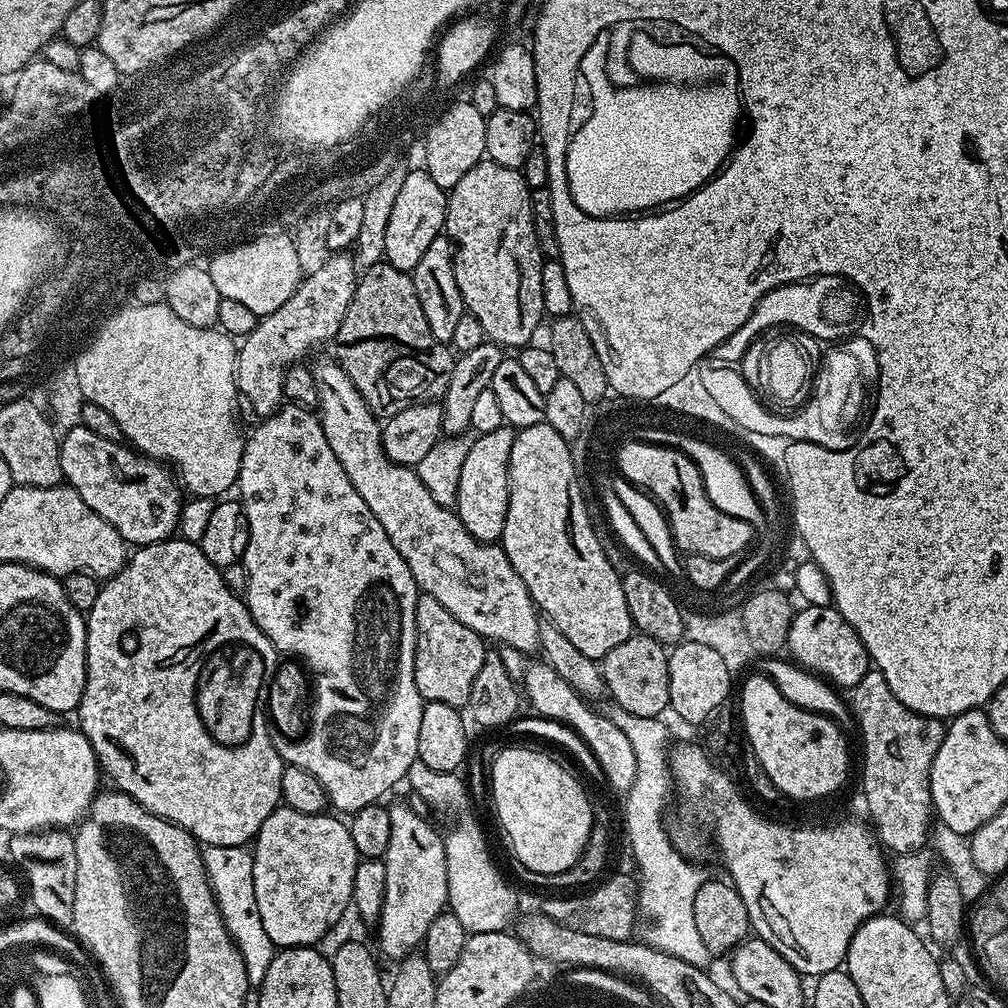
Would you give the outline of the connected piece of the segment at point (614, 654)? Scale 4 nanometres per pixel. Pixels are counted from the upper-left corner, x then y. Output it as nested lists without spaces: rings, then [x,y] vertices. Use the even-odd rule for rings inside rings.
[[[633,634],[619,646],[614,646],[602,661],[604,686],[611,703],[640,718],[663,717],[670,708],[670,686],[668,685],[669,649],[661,641]]]

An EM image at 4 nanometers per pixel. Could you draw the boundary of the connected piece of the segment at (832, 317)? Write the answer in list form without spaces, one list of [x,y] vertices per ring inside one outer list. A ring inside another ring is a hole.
[[[818,276],[809,281],[784,284],[766,293],[758,301],[750,318],[730,338],[715,348],[712,353],[713,359],[718,359],[715,361],[722,364],[734,362],[730,360],[743,359],[762,332],[784,324],[794,326],[803,335],[811,336],[820,342],[842,340],[853,331],[851,328],[856,320],[856,300],[858,304],[855,291],[841,277]]]

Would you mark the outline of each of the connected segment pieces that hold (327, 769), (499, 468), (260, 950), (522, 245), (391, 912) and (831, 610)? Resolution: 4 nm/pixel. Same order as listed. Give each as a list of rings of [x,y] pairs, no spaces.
[[[288,402],[288,403],[285,403],[285,404],[284,404],[284,405],[283,405],[283,406],[281,406],[281,407],[279,407],[279,408],[277,408],[277,409],[276,409],[276,411],[275,411],[275,412],[273,412],[273,413],[272,413],[272,415],[271,415],[271,416],[266,416],[266,417],[263,417],[263,419],[261,419],[261,420],[260,420],[260,421],[259,421],[259,423],[260,423],[260,425],[258,425],[258,426],[257,426],[257,428],[256,428],[256,429],[254,429],[254,430],[253,430],[253,432],[252,432],[252,433],[250,433],[250,434],[249,434],[249,433],[247,433],[247,436],[246,436],[246,439],[245,439],[245,441],[244,441],[244,453],[243,453],[243,454],[242,454],[242,466],[241,466],[241,467],[240,467],[240,479],[239,479],[239,481],[238,481],[238,496],[239,496],[239,499],[240,499],[240,500],[241,500],[241,501],[242,501],[242,503],[243,503],[243,506],[244,506],[244,513],[245,513],[245,514],[246,514],[246,522],[247,522],[247,523],[248,523],[248,545],[247,545],[247,546],[246,546],[246,550],[245,550],[245,551],[244,551],[244,558],[243,558],[243,561],[242,561],[242,563],[243,563],[243,566],[244,566],[244,568],[245,568],[245,574],[246,574],[246,575],[247,575],[247,576],[248,576],[248,582],[247,582],[247,587],[246,587],[246,603],[247,603],[247,606],[248,606],[248,609],[249,609],[249,610],[250,610],[250,614],[251,614],[251,615],[252,615],[252,617],[253,617],[253,618],[254,618],[254,622],[255,622],[255,623],[256,623],[256,625],[258,625],[258,627],[259,627],[259,628],[260,628],[260,629],[261,629],[261,630],[262,630],[262,634],[266,634],[266,638],[270,638],[270,642],[271,642],[271,643],[272,643],[272,645],[274,645],[274,647],[275,647],[275,648],[276,648],[276,650],[277,650],[277,653],[280,653],[280,654],[287,654],[287,655],[288,655],[288,656],[289,656],[289,657],[292,657],[292,658],[295,658],[295,659],[296,659],[296,660],[297,660],[297,661],[300,661],[300,662],[302,662],[302,664],[303,664],[303,667],[304,667],[304,668],[305,668],[305,669],[307,669],[307,671],[308,671],[308,672],[309,672],[309,673],[310,673],[310,719],[309,719],[309,720],[308,720],[308,721],[307,721],[307,732],[305,732],[305,733],[304,733],[304,736],[303,736],[303,739],[302,739],[302,740],[300,740],[300,741],[299,741],[299,742],[297,742],[297,741],[295,741],[295,740],[288,740],[288,739],[281,739],[281,740],[280,740],[280,741],[279,741],[279,744],[278,744],[278,747],[279,747],[279,750],[280,750],[280,757],[282,757],[282,759],[283,759],[283,760],[284,760],[284,762],[285,762],[285,765],[288,765],[288,766],[291,766],[291,767],[293,767],[293,768],[301,768],[301,769],[302,769],[302,770],[306,770],[306,771],[307,771],[307,772],[309,772],[309,773],[310,773],[310,774],[314,774],[314,778],[318,778],[318,782],[322,782],[322,786],[323,786],[323,787],[324,787],[324,789],[325,789],[325,790],[327,790],[327,791],[328,791],[328,803],[329,803],[329,805],[331,805],[331,807],[332,807],[332,808],[333,808],[333,809],[335,809],[335,811],[336,811],[336,812],[337,812],[337,813],[340,813],[340,814],[351,814],[351,813],[353,813],[353,812],[355,812],[355,811],[356,811],[356,809],[358,809],[358,808],[361,808],[361,807],[362,807],[362,806],[366,806],[366,805],[367,805],[367,804],[375,804],[375,803],[377,803],[377,801],[379,801],[379,800],[380,800],[380,799],[381,799],[381,798],[384,798],[384,797],[380,797],[380,796],[384,796],[384,795],[386,795],[386,794],[387,794],[387,792],[388,792],[388,791],[390,791],[390,790],[391,790],[391,788],[392,788],[392,787],[394,787],[394,786],[395,786],[395,784],[396,784],[396,783],[398,783],[398,782],[400,782],[400,783],[401,783],[401,781],[403,781],[403,780],[404,780],[404,779],[405,779],[405,776],[406,776],[406,774],[407,774],[407,771],[408,771],[408,770],[410,770],[410,764],[411,764],[411,763],[412,763],[412,762],[414,762],[414,761],[415,761],[415,760],[416,760],[416,759],[417,759],[417,758],[416,758],[416,755],[417,755],[417,754],[418,754],[418,730],[419,730],[419,728],[421,728],[421,727],[422,727],[422,710],[423,710],[423,709],[424,709],[424,705],[425,705],[425,703],[426,703],[426,701],[425,701],[425,700],[424,700],[424,699],[423,699],[423,698],[421,698],[421,696],[420,696],[420,691],[419,691],[419,690],[418,690],[418,686],[417,686],[417,685],[416,685],[416,683],[415,683],[415,682],[414,682],[414,650],[415,650],[415,649],[416,649],[416,627],[415,627],[415,626],[414,626],[414,610],[415,610],[415,609],[416,609],[416,597],[417,597],[417,595],[418,595],[418,589],[417,589],[417,586],[416,586],[416,583],[415,583],[415,582],[414,582],[414,578],[413,578],[413,577],[412,577],[412,575],[411,575],[411,574],[410,574],[410,566],[406,566],[406,562],[405,562],[405,561],[404,561],[404,559],[403,559],[403,558],[402,558],[402,554],[398,554],[398,550],[394,550],[394,542],[390,542],[390,538],[386,538],[386,530],[382,530],[382,522],[378,522],[378,518],[374,518],[374,514],[370,514],[370,506],[366,506],[366,502],[362,502],[362,494],[358,494],[358,490],[354,490],[354,482],[350,482],[350,478],[346,478],[346,470],[342,470],[342,462],[338,462],[338,458],[337,458],[337,457],[336,457],[336,456],[335,456],[335,455],[334,455],[334,450],[330,450],[330,442],[326,442],[326,434],[325,434],[325,433],[324,433],[324,431],[323,431],[323,430],[322,430],[322,426],[321,426],[321,425],[320,425],[320,417],[319,417],[319,415],[317,415],[317,413],[316,413],[316,412],[315,412],[315,411],[313,411],[313,409],[312,409],[312,408],[311,408],[311,407],[301,407],[301,406],[300,406],[300,405],[298,405],[298,404],[295,404],[295,403],[291,403],[291,402]]]
[[[503,426],[477,435],[469,446],[458,481],[454,511],[475,540],[496,542],[504,535],[508,509],[508,467],[515,437],[516,432],[511,427]]]
[[[208,846],[201,849],[203,866],[207,872],[208,884],[211,886],[212,893],[215,896],[216,905],[219,908],[220,917],[226,926],[228,933],[231,934],[236,948],[243,956],[243,964],[246,966],[247,978],[249,983],[258,986],[266,976],[266,970],[269,969],[270,962],[276,956],[278,951],[276,944],[270,941],[270,936],[263,929],[262,918],[259,917],[257,899],[254,893],[254,874],[253,874],[253,856],[249,847],[242,846]]]
[[[485,158],[459,180],[458,186],[454,186],[447,197],[444,232],[456,246],[456,281],[467,315],[478,318],[485,337],[505,350],[520,350],[525,345],[531,345],[540,319],[546,316],[542,302],[542,266],[545,257],[539,250],[532,213],[532,192],[524,181],[523,171],[498,166],[498,162]]]
[[[407,801],[390,804],[387,809],[391,816],[391,840],[384,855],[387,866],[386,890],[380,919],[375,928],[376,940],[380,943],[379,955],[389,956],[392,962],[399,962],[405,956],[413,955],[414,950],[423,945],[426,930],[430,930],[430,922],[434,922],[434,918],[445,911],[448,903],[446,854],[443,835],[440,832],[438,834],[425,816],[414,812]]]
[[[809,604],[801,607],[793,615],[790,622],[790,634],[786,652],[797,665],[809,672],[815,673],[824,680],[831,682],[837,689],[851,690],[862,682],[862,678],[870,671],[870,661],[866,646],[862,646],[862,638],[842,618],[835,606],[814,606]]]

